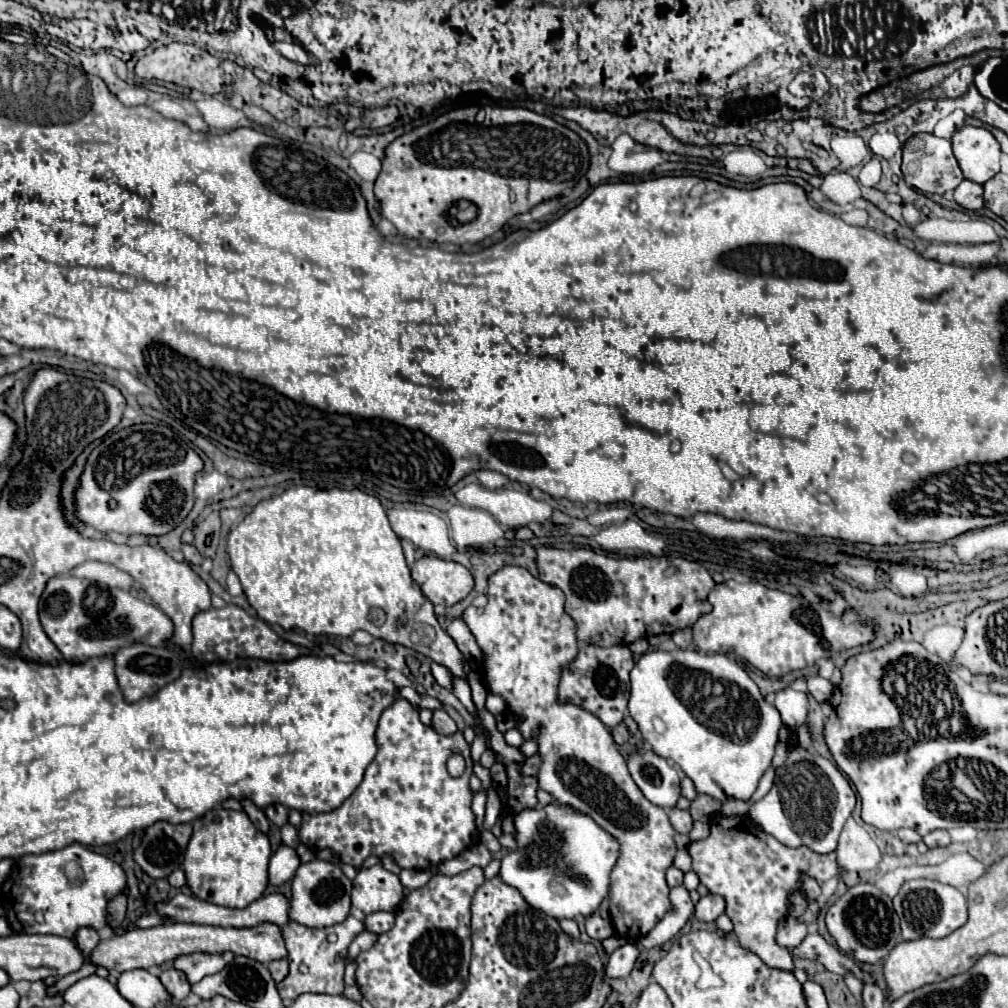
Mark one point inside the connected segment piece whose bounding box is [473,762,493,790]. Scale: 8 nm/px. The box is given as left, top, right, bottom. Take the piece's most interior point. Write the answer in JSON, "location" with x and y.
{"location":[483,774]}

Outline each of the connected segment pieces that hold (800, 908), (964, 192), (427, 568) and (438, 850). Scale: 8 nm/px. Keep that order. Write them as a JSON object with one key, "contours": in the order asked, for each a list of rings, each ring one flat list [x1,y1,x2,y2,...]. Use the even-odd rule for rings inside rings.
{"contours":[[[794,892,794,894,790,896,790,906,792,906,792,908,790,908,790,914,792,914,794,918,800,918,800,916,804,914,808,902,806,902,806,898,804,898,802,892]],[[962,180,954,190,954,200,966,210,980,210,980,208,984,208,982,186,976,182,970,182,970,180]],[[422,556,416,560,412,566,412,578,420,584,424,596,432,604,442,604,446,608,466,598,474,588,472,574,466,566,434,556]],[[398,698,390,708,386,708,380,716,380,724,376,730,378,754,372,764,366,768,362,784,354,790,354,794,344,800,344,804,326,814,302,814,302,826,298,830,300,840,310,850,334,850,344,864,360,868,368,856,390,856,400,868,430,868,438,866,442,860,458,856,464,848,476,842,476,824,474,814,470,810,472,792,468,780,472,776,472,760,470,746,466,744,462,732,454,732,448,736,436,734,430,726,424,726,418,718,418,708,414,708,408,700],[452,754,462,754,466,760,466,772,460,778,452,778,446,770,446,760]]]}

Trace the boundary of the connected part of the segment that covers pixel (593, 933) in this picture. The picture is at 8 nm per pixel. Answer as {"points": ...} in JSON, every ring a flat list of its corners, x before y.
{"points":[[592,914,586,920,586,934,592,940,600,940,602,942,602,940,606,940,606,938,612,936,612,926,600,914]]}

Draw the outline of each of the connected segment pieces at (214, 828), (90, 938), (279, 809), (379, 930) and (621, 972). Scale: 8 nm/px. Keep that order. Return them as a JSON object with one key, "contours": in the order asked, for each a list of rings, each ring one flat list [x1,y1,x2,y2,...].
{"contours":[[[226,808,206,812,202,818,194,820,192,826,194,834,188,842,182,866,194,896,230,908,246,908,250,902,258,900,268,882,268,860,272,854,268,836,248,820,246,812]],[[82,928,82,930,78,930,76,942,78,942,80,952,84,952,84,956,88,958,90,952,92,952,92,950,96,948,96,944,100,942,100,938,98,938,98,932,96,932,96,930,92,930,92,928]],[[272,804,272,806,264,808,264,814,278,828,282,828,288,822,288,808,282,806,282,804]],[[372,912,364,918,364,924,366,924,366,930,376,932,376,934,384,934,394,924,394,912]],[[624,944,616,948,606,964,606,976,608,978,626,978,632,972,632,966,638,958,638,948,632,944]]]}

